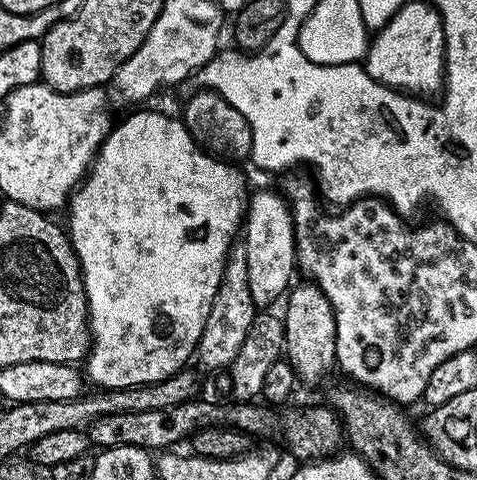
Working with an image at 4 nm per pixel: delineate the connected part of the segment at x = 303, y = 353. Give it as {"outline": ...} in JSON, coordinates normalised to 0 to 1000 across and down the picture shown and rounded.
{"outline":[[[635,583],[635,594],[618,592],[597,613],[600,652],[591,660],[595,681],[597,750],[621,773],[627,796],[658,802],[683,785],[683,775],[704,760],[704,665],[696,648],[696,631],[671,606],[671,598],[656,585]]]}

